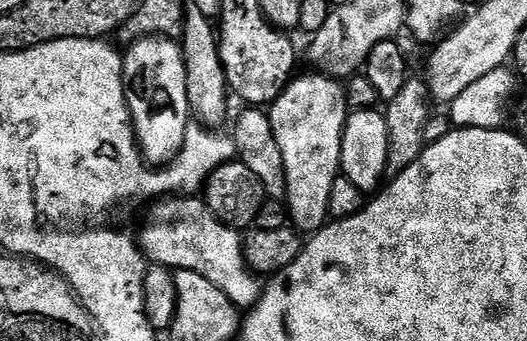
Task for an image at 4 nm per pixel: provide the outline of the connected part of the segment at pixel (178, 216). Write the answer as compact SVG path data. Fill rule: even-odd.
M164 198L151 208L152 213L144 220L144 229L138 232L140 250L151 263L202 274L206 282L214 282L241 310L250 310L260 301L262 280L246 262L241 233L223 224L203 199Z

